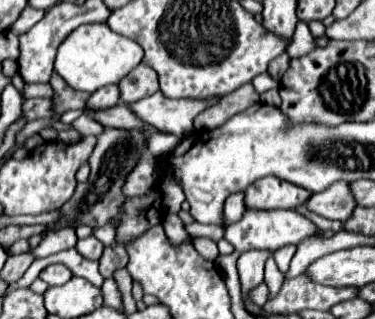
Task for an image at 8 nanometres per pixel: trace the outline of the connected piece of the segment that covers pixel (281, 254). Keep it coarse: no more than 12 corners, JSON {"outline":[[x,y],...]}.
{"outline":[[294,246],[274,252],[280,272],[288,272],[290,260],[296,254]]}

